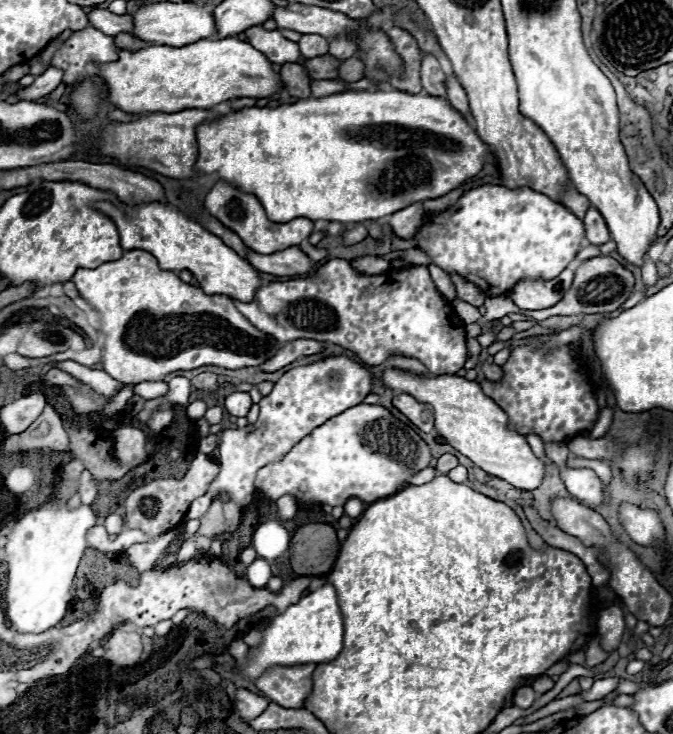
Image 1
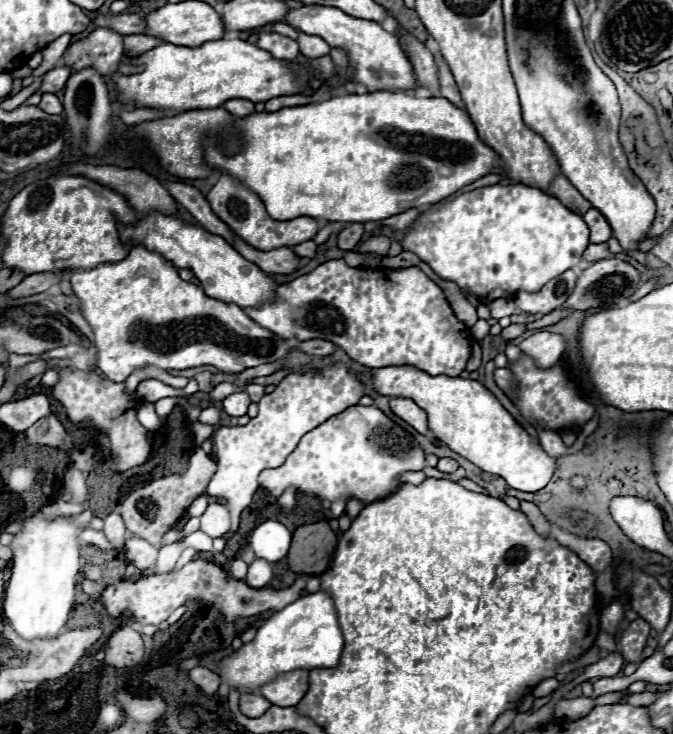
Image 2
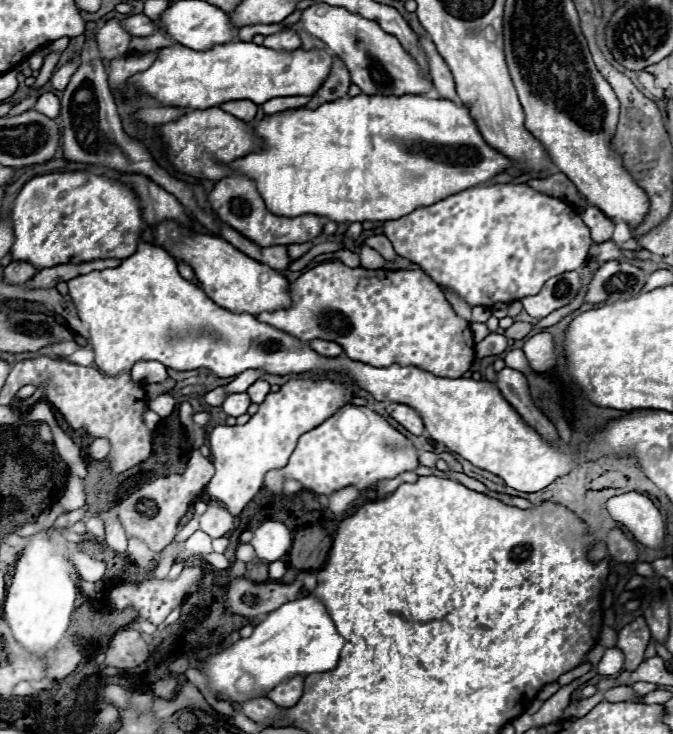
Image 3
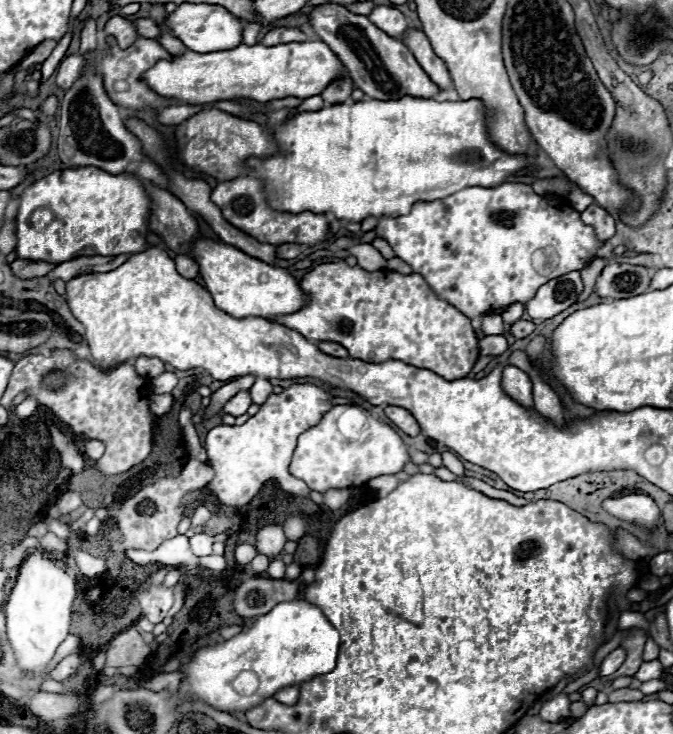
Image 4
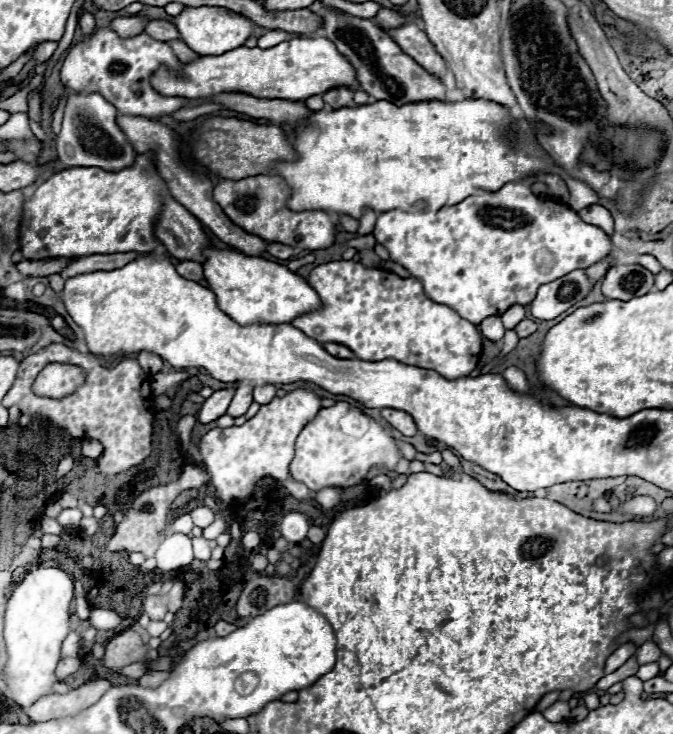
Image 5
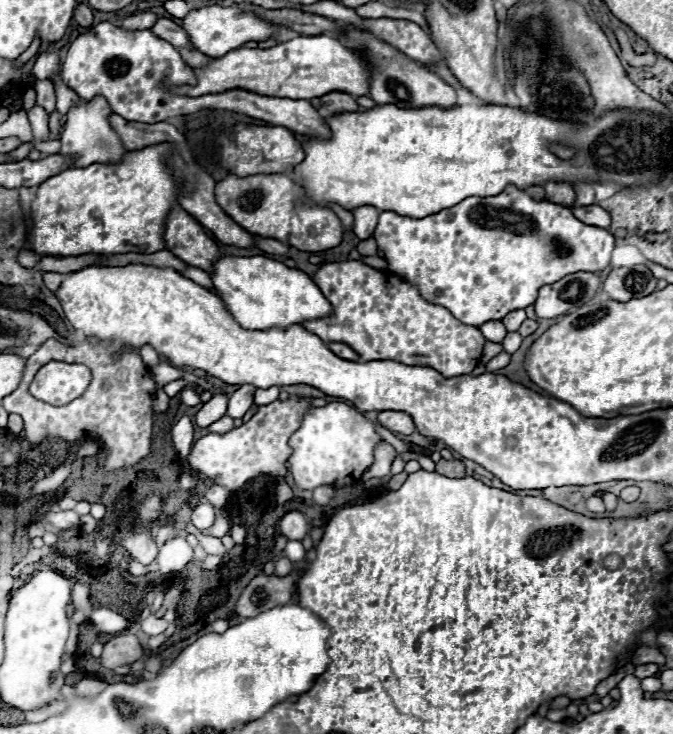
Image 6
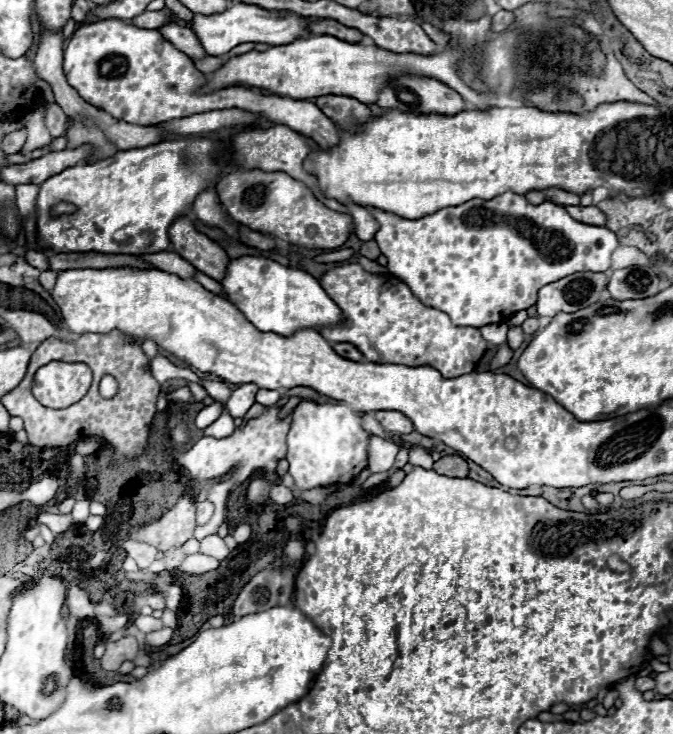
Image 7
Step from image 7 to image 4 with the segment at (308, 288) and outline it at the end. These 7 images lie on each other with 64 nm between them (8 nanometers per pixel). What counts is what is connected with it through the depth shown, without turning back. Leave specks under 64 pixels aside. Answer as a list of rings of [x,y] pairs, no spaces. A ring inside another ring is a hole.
[[[198,238],[190,244],[188,256],[200,266],[200,278],[204,280],[204,288],[212,294],[214,304],[234,318],[274,318],[280,314],[292,314],[306,302],[298,280],[294,280],[286,268],[260,262],[230,244]]]

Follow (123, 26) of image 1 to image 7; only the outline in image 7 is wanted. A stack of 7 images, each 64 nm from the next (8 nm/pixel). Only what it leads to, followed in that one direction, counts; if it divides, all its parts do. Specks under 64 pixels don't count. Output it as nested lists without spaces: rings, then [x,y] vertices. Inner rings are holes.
[[[170,22],[170,26],[162,26],[162,30],[158,30],[168,42],[172,42],[178,50],[182,50],[186,56],[190,58],[202,58],[206,56],[204,48],[200,46],[198,38],[194,36],[194,32],[186,26],[178,26],[174,22]]]

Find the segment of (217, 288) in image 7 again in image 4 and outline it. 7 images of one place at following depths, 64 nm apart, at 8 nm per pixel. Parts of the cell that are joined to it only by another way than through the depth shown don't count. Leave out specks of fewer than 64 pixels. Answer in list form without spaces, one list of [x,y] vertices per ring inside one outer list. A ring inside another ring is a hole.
[[[180,254],[180,256],[176,256],[174,260],[176,260],[176,268],[178,268],[178,272],[180,272],[184,278],[194,280],[194,278],[198,276],[198,264],[196,264],[192,258]]]

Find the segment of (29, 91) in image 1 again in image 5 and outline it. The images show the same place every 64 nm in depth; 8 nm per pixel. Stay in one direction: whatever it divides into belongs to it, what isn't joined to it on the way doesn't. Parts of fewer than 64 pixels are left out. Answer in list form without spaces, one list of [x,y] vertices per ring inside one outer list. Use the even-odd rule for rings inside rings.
[[[110,28],[96,30],[88,42],[68,50],[68,56],[60,70],[60,82],[68,90],[76,92],[100,92],[110,104],[116,106],[120,114],[160,118],[176,112],[178,108],[190,108],[194,102],[178,96],[162,96],[150,86],[150,72],[158,70],[162,64],[172,70],[180,70],[180,60],[174,56],[166,42],[154,40],[148,34],[138,34],[134,38],[120,38]]]

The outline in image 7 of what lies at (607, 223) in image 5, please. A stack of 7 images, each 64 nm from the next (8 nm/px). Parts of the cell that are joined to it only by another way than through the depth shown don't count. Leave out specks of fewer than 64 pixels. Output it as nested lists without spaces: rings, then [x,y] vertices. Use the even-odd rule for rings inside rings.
[[[566,206],[566,210],[570,212],[572,218],[576,218],[584,224],[592,224],[592,226],[604,226],[606,224],[606,216],[596,206]]]

